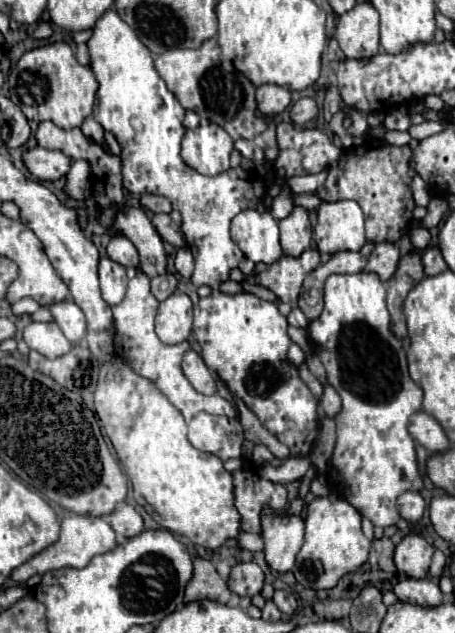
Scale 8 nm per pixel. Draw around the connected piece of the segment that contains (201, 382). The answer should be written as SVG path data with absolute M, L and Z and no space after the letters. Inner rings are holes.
M195 351L185 353L185 357L183 357L183 373L199 393L213 395L217 391L215 379L213 379L211 371L205 367L199 353L195 353Z

